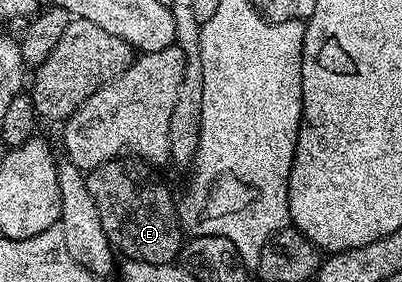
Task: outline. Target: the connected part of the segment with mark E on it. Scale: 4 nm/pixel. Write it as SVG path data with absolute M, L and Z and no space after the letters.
M133 156L112 158L88 171L85 183L99 208L103 228L113 249L130 262L173 264L183 245L183 227L175 194L157 179L152 165Z

